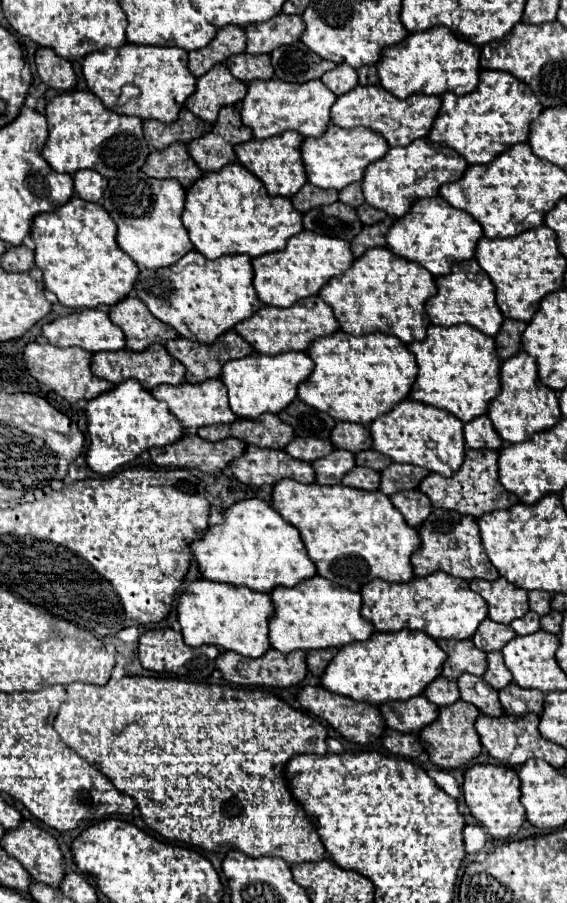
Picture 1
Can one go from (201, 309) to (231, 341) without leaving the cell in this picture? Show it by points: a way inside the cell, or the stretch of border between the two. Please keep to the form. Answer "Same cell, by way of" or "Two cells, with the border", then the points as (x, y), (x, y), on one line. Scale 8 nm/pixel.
Two cells, with the border (179, 337), (187, 338), (200, 344), (212, 345), (217, 342), (217, 339), (222, 334), (234, 329)

